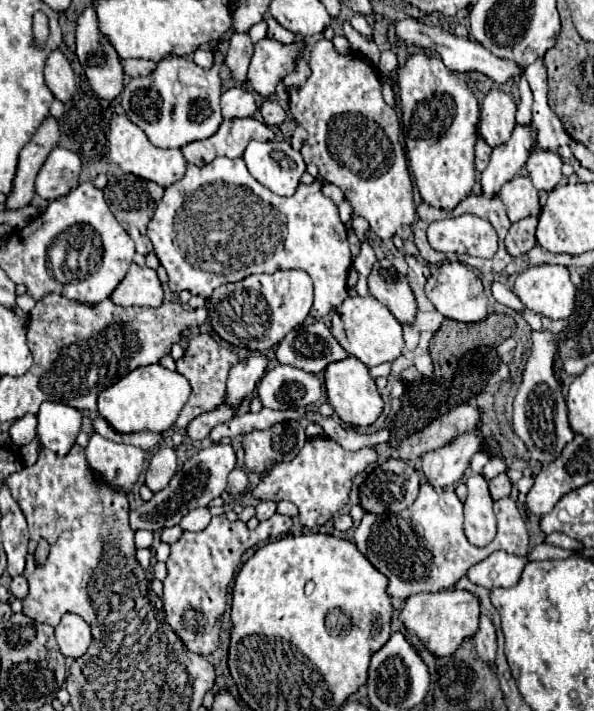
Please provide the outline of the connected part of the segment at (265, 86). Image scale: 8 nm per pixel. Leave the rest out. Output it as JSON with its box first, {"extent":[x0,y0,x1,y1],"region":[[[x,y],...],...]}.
{"extent":[248,37,306,99],"region":[[[264,37],[254,45],[248,83],[258,95],[270,99],[276,93],[278,81],[296,69],[296,59],[304,57],[304,51],[306,43],[302,39],[280,43],[276,39]]]}

